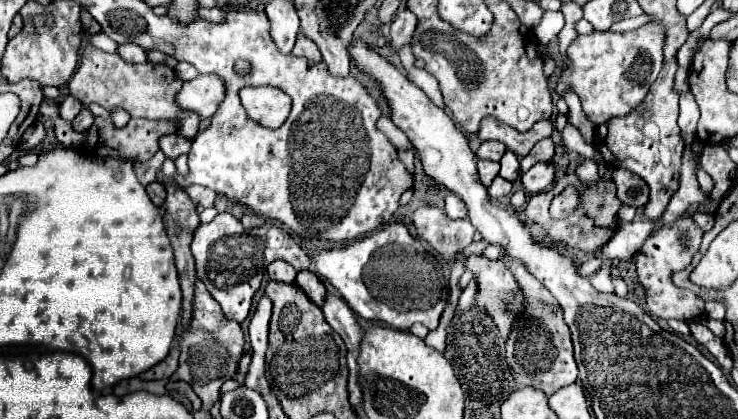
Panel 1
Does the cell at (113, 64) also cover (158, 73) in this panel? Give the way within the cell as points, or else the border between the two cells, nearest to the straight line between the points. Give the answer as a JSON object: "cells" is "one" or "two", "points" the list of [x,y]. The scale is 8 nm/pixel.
{"cells":"one","points":[[128,74]]}

